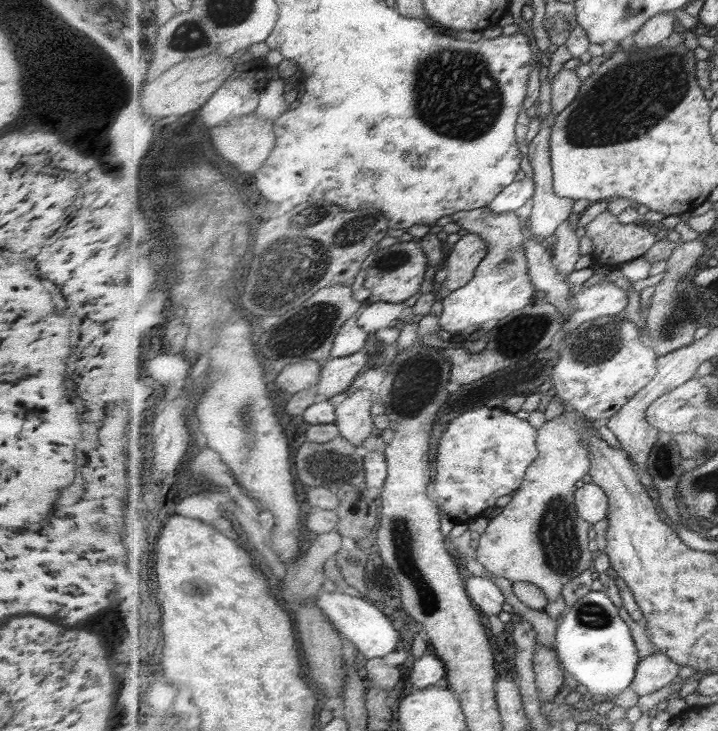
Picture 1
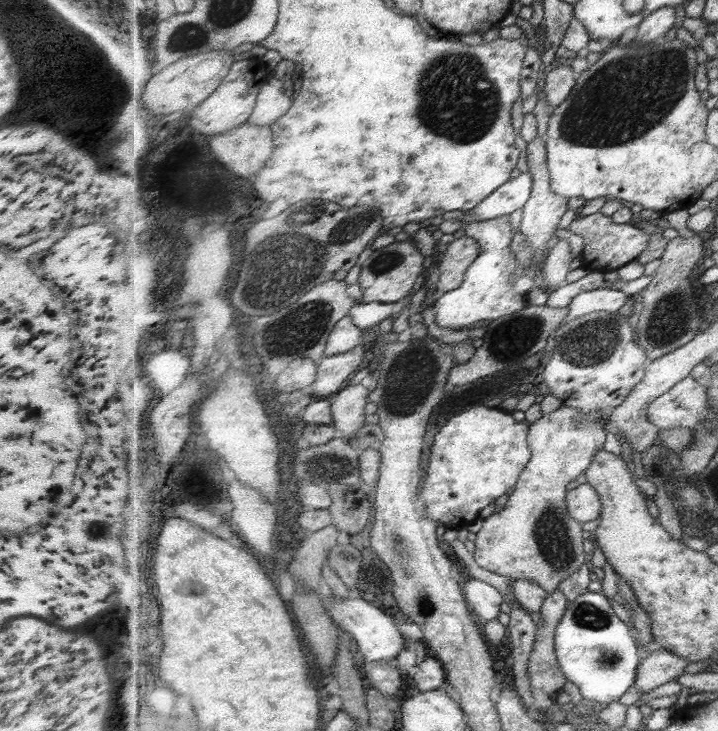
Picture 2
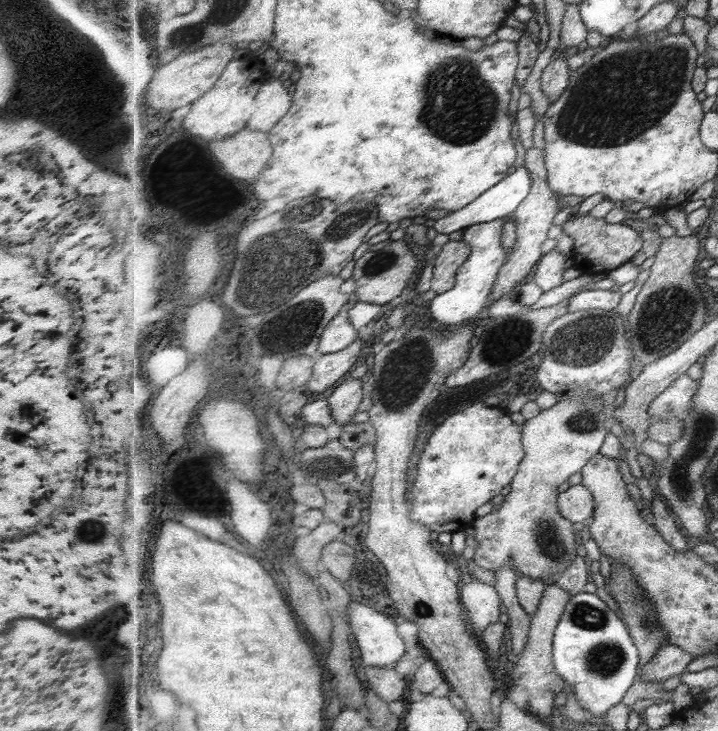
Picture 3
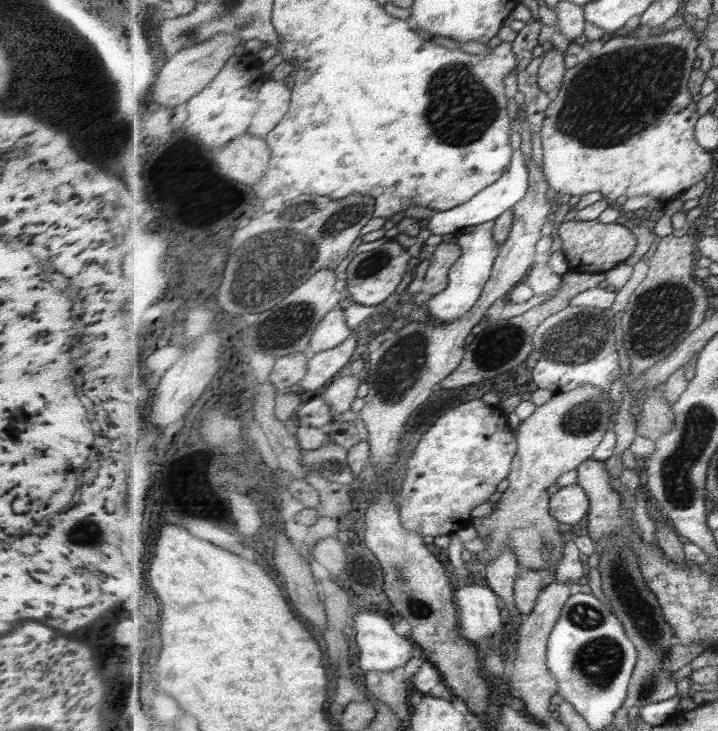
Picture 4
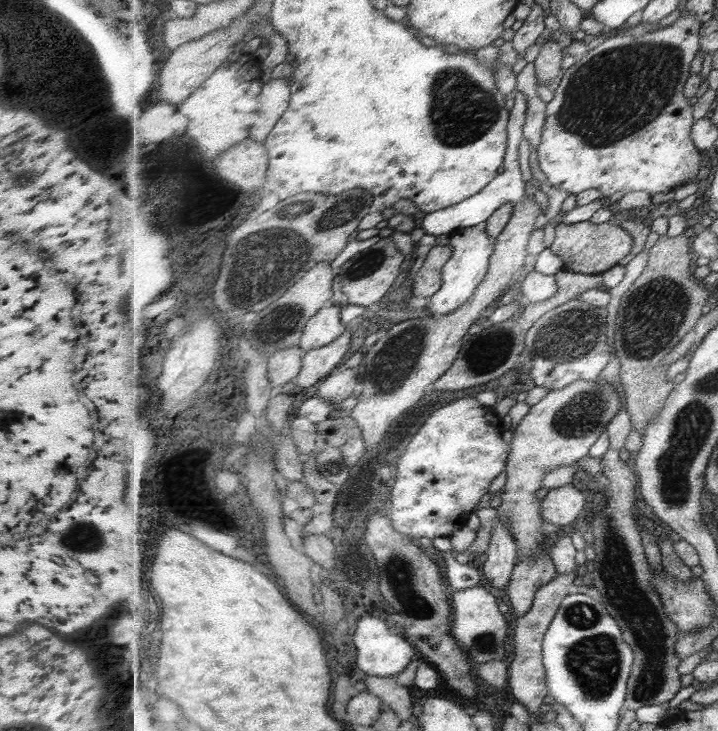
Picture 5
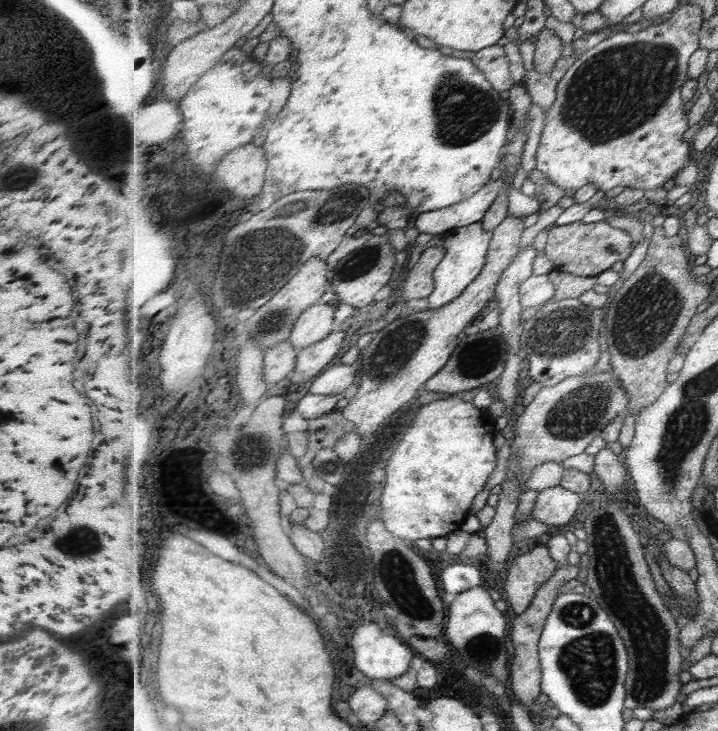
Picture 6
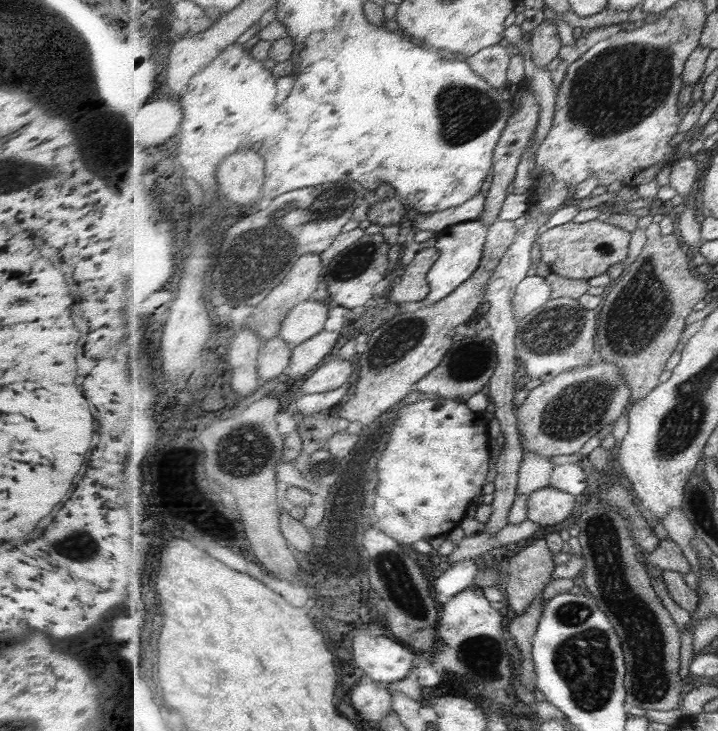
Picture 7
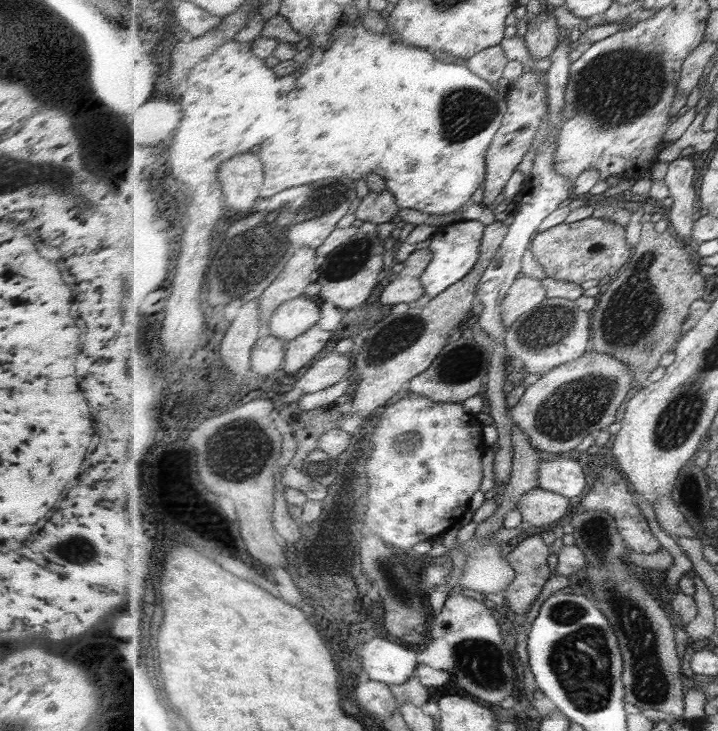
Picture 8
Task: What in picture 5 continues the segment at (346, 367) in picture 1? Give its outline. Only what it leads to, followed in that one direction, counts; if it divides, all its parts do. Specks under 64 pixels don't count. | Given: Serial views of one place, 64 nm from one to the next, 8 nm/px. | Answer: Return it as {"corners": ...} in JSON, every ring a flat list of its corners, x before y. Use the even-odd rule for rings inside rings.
{"corners":[[345,331,337,341,306,352,303,357,303,369,293,384,297,384,301,389,307,388,318,385,321,380,330,376,340,368,341,361,347,356,347,350,351,346,351,340,353,340,353,334]]}

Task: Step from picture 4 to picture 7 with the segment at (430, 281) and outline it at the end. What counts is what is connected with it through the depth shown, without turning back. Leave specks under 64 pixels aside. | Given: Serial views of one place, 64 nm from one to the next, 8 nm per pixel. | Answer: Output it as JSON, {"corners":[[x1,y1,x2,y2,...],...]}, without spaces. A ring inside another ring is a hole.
{"corners":[[435,247,421,249,414,259,406,266,404,273,390,291,387,300,393,303,421,302,426,300,431,292,431,284,427,280,429,271,437,263,441,252]]}

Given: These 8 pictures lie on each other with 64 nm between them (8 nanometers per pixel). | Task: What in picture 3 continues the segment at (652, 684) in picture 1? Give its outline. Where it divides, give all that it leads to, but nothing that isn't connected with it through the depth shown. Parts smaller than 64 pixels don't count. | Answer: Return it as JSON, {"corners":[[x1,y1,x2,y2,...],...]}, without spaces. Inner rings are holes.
{"corners":[[673,643,665,644,651,660,643,666,645,681,663,681,677,675,683,675,687,666,695,660,695,656,682,650]]}

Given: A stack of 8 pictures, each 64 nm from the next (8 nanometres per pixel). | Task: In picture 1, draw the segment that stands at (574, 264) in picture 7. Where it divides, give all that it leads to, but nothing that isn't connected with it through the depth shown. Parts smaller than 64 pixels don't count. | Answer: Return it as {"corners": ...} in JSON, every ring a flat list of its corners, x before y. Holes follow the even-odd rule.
{"corners":[[608,210,582,229,595,245,593,262,616,268,645,256,661,236,633,223,623,224,617,214]]}

